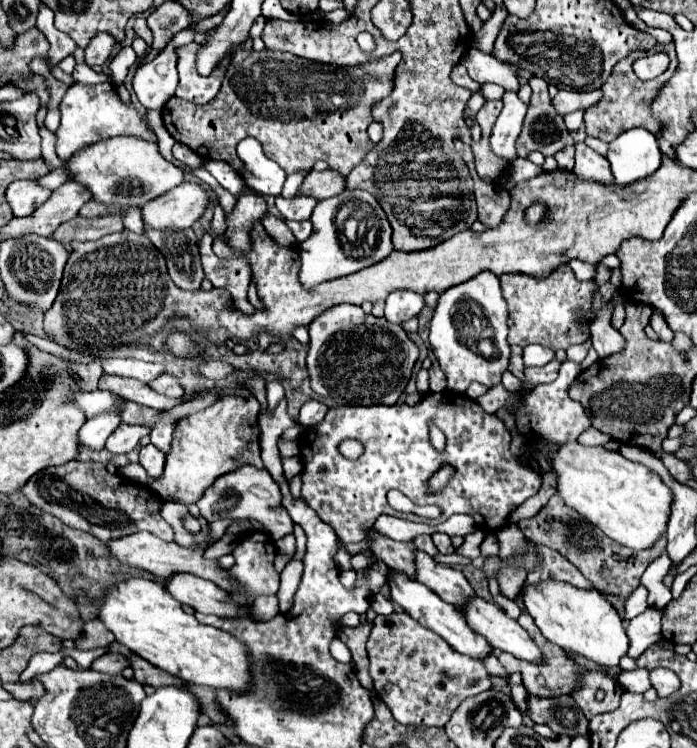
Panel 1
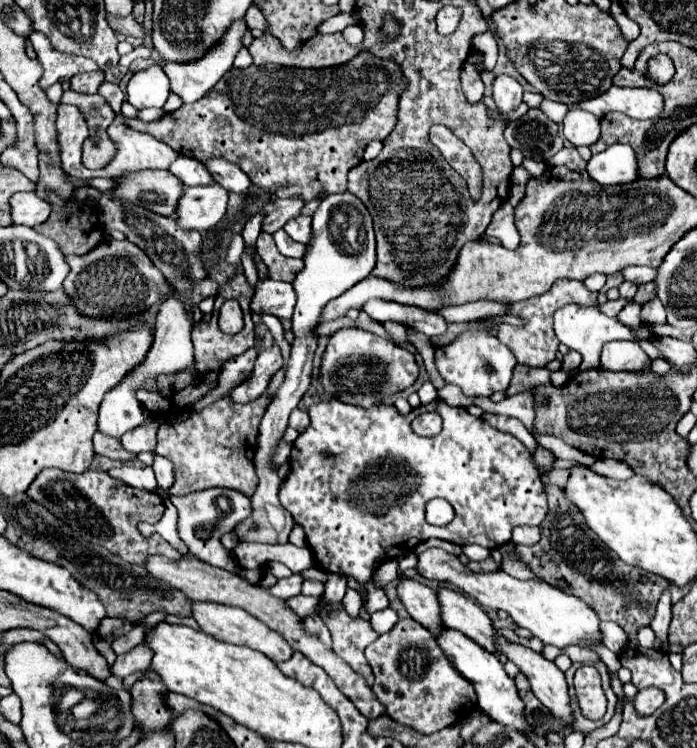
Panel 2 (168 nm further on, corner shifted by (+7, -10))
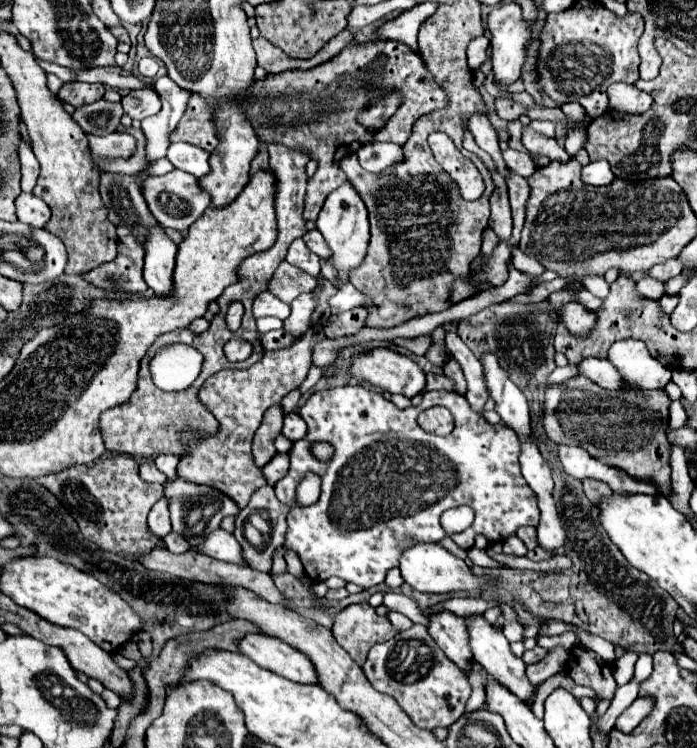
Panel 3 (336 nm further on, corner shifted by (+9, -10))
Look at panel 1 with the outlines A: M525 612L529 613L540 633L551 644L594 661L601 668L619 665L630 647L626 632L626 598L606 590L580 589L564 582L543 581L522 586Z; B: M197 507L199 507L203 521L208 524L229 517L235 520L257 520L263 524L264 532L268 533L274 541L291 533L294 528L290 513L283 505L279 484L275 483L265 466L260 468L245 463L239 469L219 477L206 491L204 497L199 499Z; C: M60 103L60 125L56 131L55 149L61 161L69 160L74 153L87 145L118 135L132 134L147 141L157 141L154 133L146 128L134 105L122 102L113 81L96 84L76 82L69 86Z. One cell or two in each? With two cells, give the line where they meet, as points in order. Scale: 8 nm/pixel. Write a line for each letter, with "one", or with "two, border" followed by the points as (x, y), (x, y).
A: two, border (600, 590), (599, 593), (624, 619)
B: one
C: one

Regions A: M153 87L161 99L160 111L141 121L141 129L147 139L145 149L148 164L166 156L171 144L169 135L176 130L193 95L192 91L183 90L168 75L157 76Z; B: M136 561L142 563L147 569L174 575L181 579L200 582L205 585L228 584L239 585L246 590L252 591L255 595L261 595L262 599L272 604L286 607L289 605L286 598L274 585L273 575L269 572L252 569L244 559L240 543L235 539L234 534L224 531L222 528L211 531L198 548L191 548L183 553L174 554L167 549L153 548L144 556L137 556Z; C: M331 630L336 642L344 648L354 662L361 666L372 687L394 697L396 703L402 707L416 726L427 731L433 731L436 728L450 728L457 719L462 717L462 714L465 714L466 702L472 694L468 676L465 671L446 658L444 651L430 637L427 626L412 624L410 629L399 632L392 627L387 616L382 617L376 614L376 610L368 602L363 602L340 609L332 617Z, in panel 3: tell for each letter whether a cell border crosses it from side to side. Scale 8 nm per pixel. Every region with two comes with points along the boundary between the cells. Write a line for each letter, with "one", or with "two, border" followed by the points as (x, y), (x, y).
A: one
B: two, border (196, 548), (200, 553), (222, 561), (246, 564)
C: two, border (398, 633), (383, 642), (375, 644), (367, 653), (362, 666)

